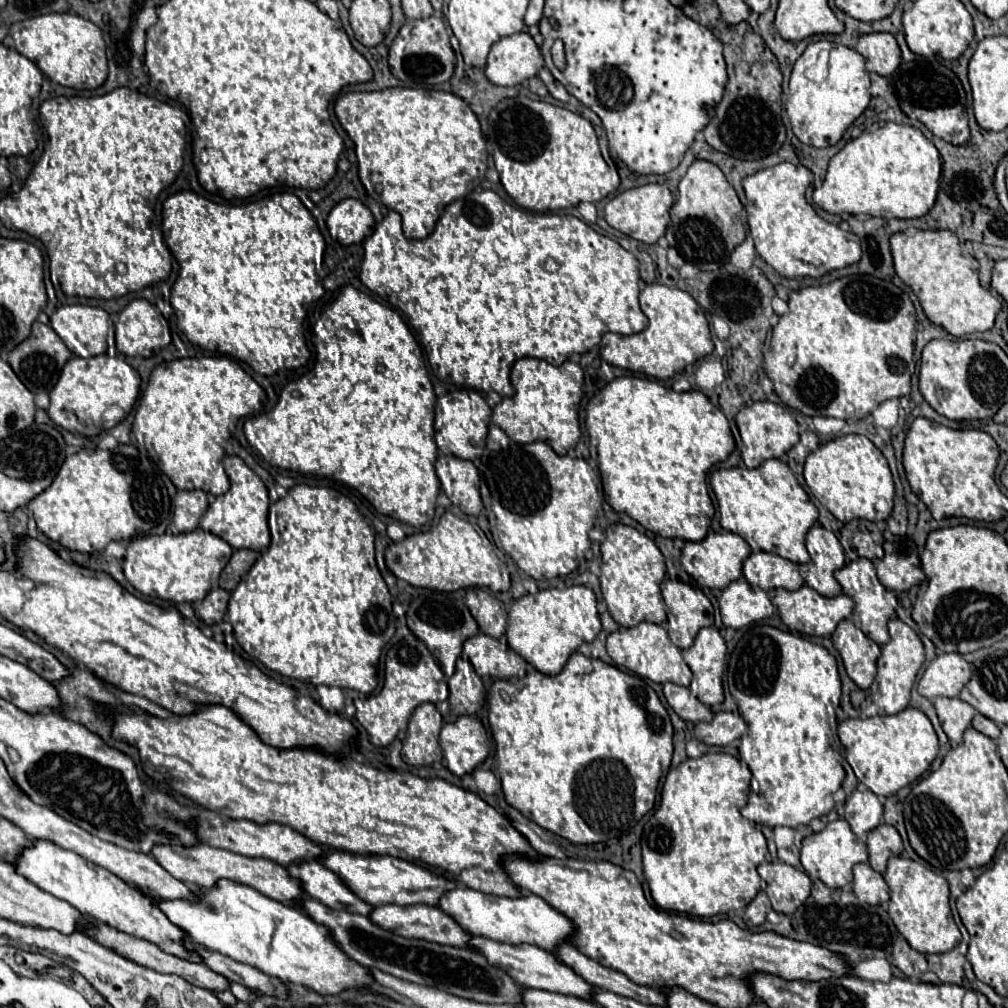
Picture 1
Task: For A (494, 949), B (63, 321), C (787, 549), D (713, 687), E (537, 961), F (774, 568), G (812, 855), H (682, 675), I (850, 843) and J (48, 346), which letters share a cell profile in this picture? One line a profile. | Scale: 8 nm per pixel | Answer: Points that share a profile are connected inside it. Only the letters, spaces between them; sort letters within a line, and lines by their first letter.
A E
B
C
D
F
G I
H
J

